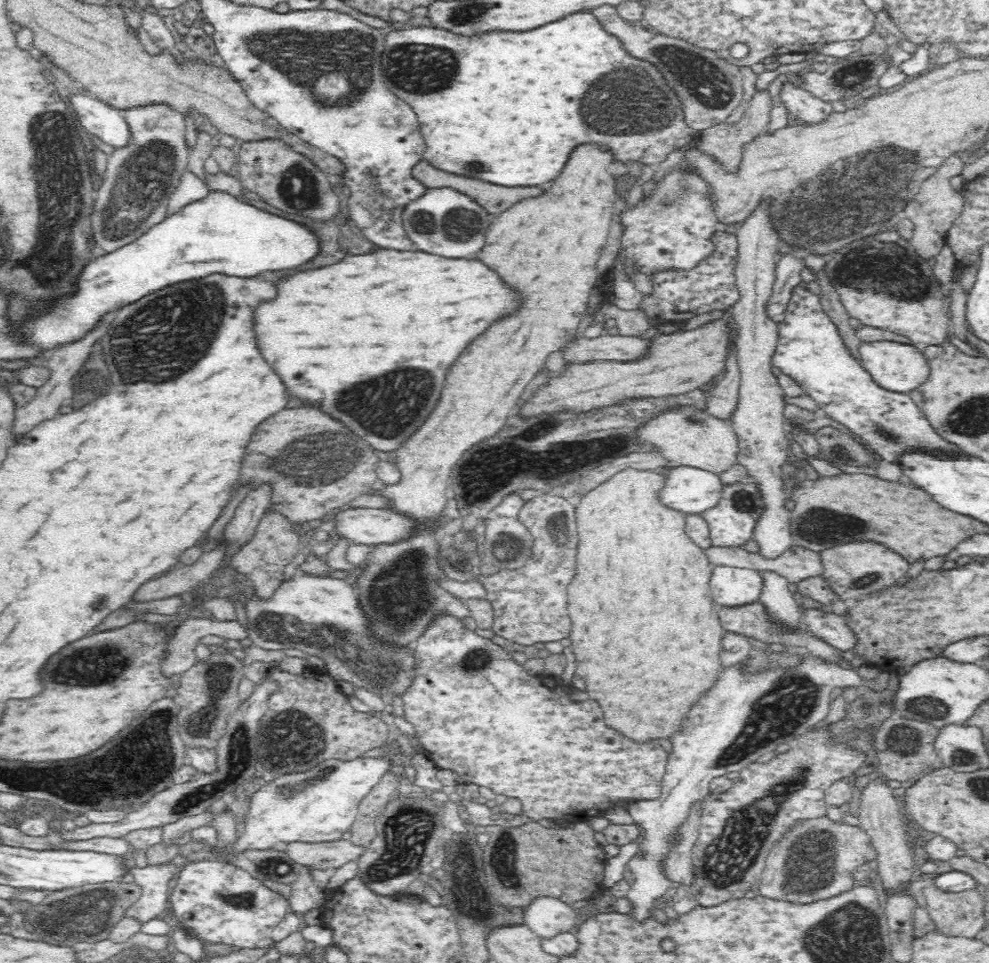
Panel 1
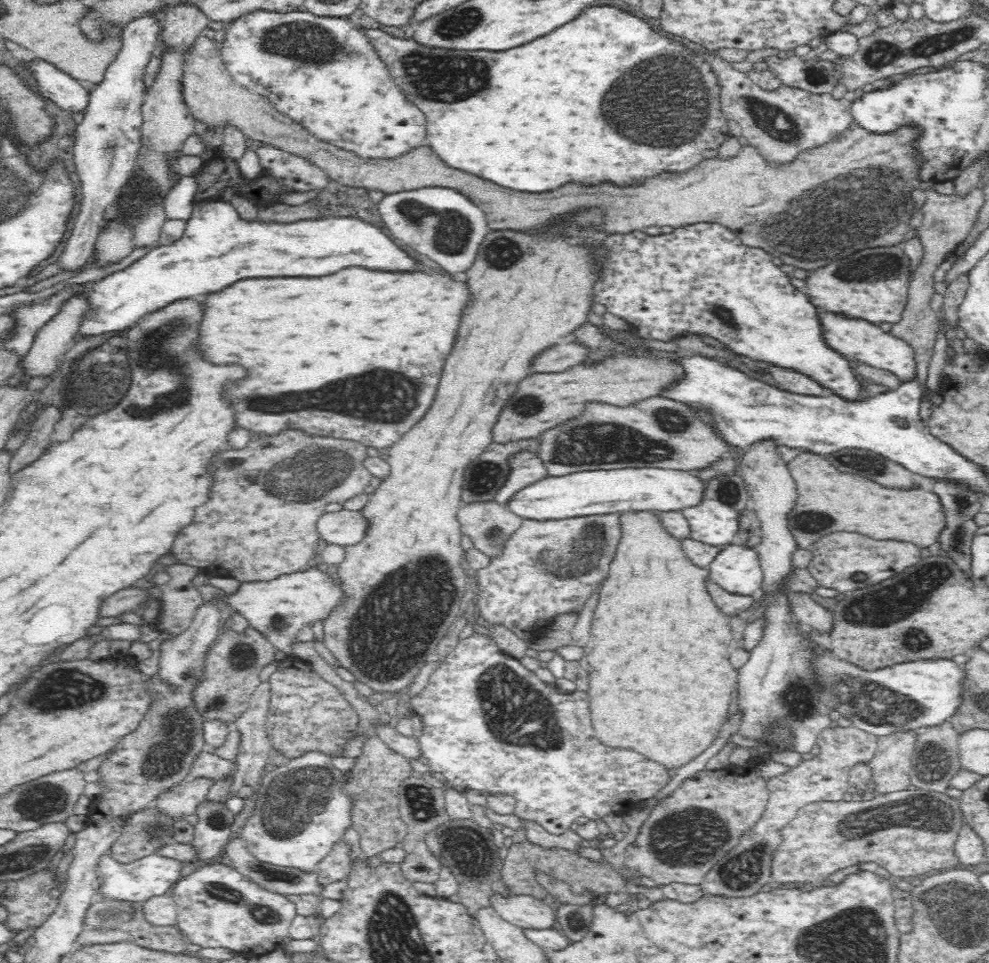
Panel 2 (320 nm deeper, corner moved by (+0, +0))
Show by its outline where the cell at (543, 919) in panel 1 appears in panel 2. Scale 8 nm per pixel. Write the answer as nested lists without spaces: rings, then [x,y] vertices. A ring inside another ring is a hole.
[[[490,892],[486,903],[508,922],[523,929],[548,930],[557,927],[556,912],[530,895],[504,897]]]

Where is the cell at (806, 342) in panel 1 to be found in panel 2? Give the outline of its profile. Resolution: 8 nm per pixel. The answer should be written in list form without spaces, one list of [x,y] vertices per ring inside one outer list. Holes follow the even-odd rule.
[[[701,222],[686,227],[676,227],[674,232],[670,232],[670,234],[663,233],[657,236],[648,235],[644,230],[615,231],[606,235],[606,242],[603,242],[602,245],[606,245],[611,252],[609,254],[610,258],[607,259],[607,266],[601,274],[599,282],[594,287],[595,301],[599,302],[599,304],[604,304],[608,312],[624,318],[632,334],[640,338],[658,339],[662,341],[672,340],[678,336],[684,336],[684,334],[698,334],[712,337],[738,355],[748,356],[754,361],[763,361],[765,365],[778,365],[783,369],[796,370],[796,372],[817,382],[821,388],[832,390],[842,400],[848,400],[848,402],[866,400],[866,392],[862,390],[860,380],[856,378],[856,374],[852,372],[852,366],[848,364],[848,360],[853,362],[851,358],[844,358],[840,352],[832,350],[828,346],[828,343],[824,342],[820,316],[818,310],[816,310],[816,306],[810,302],[808,294],[802,294],[803,290],[796,290],[792,286],[792,280],[790,280],[791,274],[783,272],[778,265],[774,265],[772,263],[773,257],[769,252],[762,250],[761,247],[746,245],[729,228],[715,222]]]

